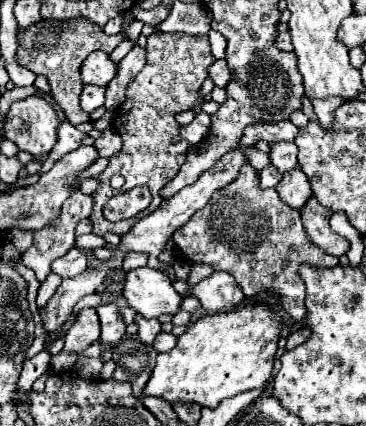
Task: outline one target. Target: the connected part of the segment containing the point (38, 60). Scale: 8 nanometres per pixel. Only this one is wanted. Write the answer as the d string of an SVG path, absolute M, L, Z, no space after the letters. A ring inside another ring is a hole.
M76 18L76 20L66 20L66 22L42 20L28 30L18 30L18 40L20 40L18 62L22 66L26 66L28 70L32 70L34 74L44 74L48 78L50 88L52 88L52 98L54 98L54 102L60 104L66 118L74 126L78 126L82 122L90 122L90 114L86 114L80 108L80 100L78 100L80 86L82 86L80 64L94 50L102 50L102 52L110 54L122 40L122 34L106 36L102 32L102 28L90 24L84 18Z

